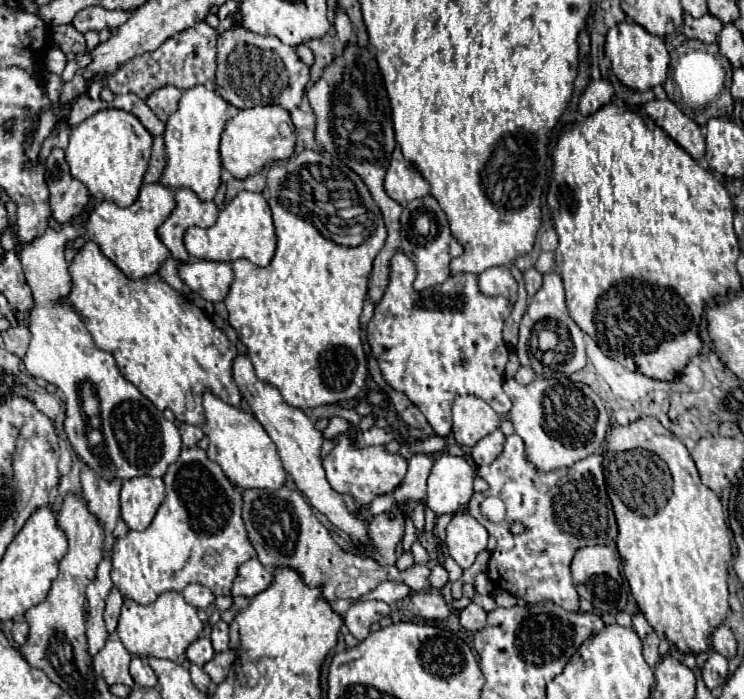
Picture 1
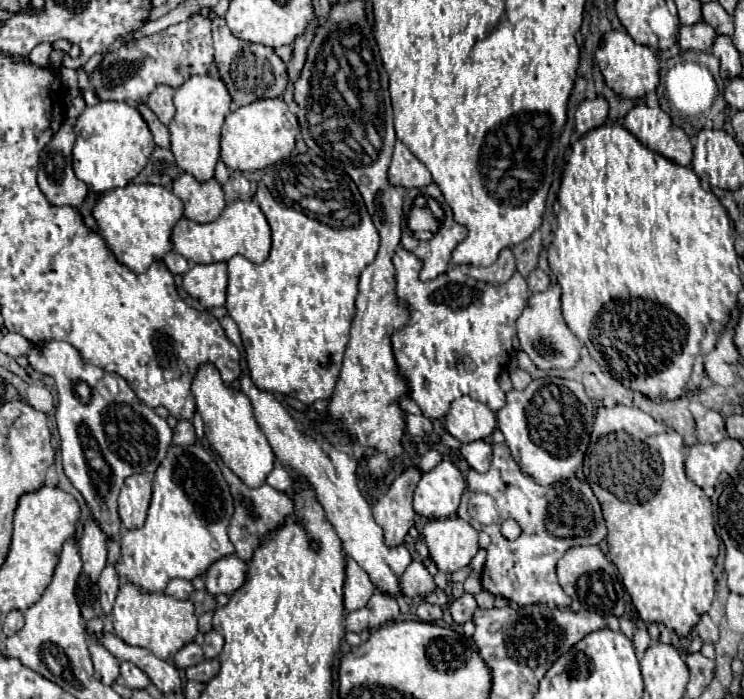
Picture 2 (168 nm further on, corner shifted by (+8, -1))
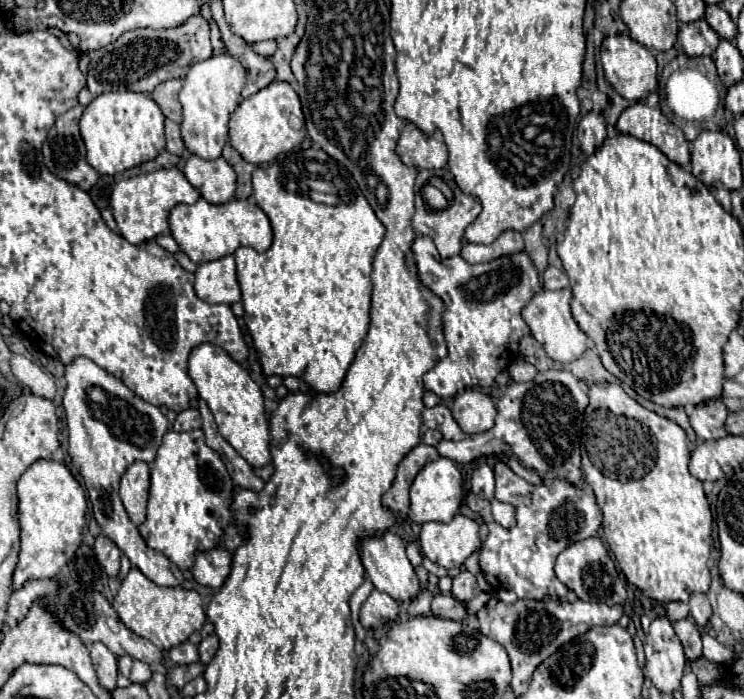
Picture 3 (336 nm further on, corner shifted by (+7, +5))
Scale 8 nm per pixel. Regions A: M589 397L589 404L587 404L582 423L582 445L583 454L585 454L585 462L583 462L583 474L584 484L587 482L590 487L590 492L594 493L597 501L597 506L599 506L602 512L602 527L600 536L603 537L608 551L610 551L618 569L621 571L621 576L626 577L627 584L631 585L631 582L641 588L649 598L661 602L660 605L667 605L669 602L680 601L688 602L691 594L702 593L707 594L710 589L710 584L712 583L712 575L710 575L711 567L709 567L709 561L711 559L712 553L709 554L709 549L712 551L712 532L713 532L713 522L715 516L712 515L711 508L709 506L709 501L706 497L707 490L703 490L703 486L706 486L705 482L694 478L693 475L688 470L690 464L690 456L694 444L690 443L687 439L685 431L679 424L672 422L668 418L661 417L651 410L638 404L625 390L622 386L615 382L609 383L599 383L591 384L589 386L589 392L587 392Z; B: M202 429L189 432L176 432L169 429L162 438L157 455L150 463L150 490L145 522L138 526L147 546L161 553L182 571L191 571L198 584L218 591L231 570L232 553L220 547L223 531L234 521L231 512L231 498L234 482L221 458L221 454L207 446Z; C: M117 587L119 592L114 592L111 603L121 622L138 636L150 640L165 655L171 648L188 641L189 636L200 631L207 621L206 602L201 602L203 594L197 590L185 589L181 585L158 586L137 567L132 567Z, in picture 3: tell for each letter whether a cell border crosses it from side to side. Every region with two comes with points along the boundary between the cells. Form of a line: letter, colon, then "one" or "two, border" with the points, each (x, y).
A: one
B: two, border (219, 546), (216, 545), (205, 551), (200, 551), (194, 557), (190, 569)
C: one

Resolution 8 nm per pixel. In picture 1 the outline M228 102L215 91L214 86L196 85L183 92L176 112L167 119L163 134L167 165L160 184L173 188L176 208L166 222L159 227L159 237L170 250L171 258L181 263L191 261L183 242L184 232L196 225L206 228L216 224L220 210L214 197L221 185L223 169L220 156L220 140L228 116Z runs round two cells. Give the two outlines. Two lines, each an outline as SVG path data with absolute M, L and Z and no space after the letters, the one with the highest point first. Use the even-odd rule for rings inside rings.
M196 85L183 92L176 112L167 119L163 134L167 165L160 184L168 188L192 189L202 201L212 201L221 185L223 169L220 140L228 116L228 102L215 91L214 86Z
M174 189L176 208L159 227L159 237L170 250L171 258L181 263L191 261L183 242L184 232L196 225L206 228L216 224L220 210L214 200L202 201L192 189Z

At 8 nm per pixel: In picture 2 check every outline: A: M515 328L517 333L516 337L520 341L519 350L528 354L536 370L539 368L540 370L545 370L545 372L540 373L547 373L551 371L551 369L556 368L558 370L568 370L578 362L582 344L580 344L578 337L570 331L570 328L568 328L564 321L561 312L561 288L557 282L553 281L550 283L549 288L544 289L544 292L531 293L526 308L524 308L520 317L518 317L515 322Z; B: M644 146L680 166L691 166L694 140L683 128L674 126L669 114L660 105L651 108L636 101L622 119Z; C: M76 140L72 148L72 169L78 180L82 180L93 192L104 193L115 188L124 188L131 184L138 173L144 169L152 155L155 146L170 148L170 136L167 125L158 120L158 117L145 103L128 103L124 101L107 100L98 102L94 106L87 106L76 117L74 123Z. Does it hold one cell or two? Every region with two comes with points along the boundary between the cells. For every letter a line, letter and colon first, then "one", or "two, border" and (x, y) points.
A: one
B: one
C: two, border (133, 103), (135, 109), (145, 122), (155, 145)

